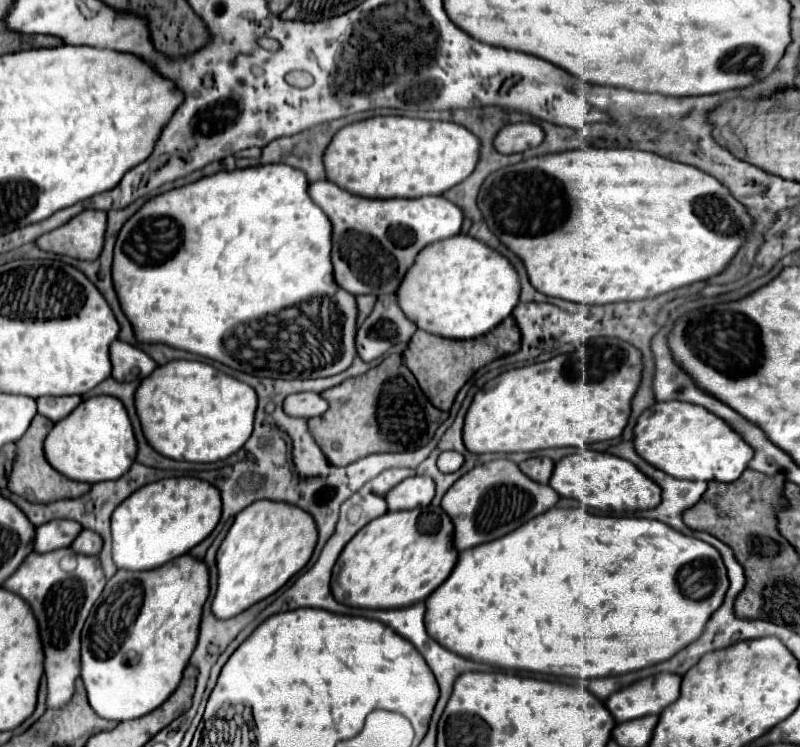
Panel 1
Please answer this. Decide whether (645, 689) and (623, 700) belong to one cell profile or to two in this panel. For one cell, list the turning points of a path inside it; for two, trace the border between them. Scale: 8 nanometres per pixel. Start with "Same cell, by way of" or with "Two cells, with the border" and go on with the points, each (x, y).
Same cell, by way of (622, 696)

